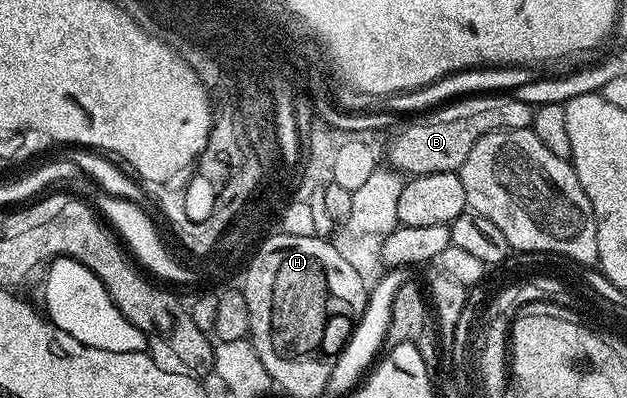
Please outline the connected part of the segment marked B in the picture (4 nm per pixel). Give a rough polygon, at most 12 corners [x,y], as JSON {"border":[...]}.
{"border":[[478,94],[417,118],[390,162],[410,177],[457,172],[483,134],[532,128],[534,105]]}

